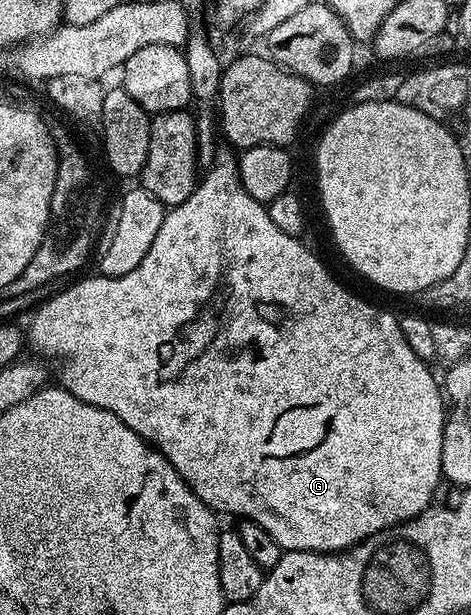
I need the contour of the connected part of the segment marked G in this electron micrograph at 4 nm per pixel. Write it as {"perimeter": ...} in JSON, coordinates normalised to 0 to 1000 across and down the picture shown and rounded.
{"perimeter":[[[463,244],[452,273],[433,283],[435,291],[431,288],[431,296],[412,306],[406,320],[352,348],[329,393],[321,405],[312,405],[312,418],[304,418],[278,444],[261,444],[253,450],[200,444],[191,454],[151,462],[140,473],[108,481],[81,502],[70,519],[70,538],[83,556],[138,577],[136,634],[180,655],[244,672],[244,678],[268,688],[297,714],[331,727],[342,741],[393,777],[401,793],[454,833],[480,831],[486,837],[558,854],[558,860],[584,873],[599,898],[724,899],[773,885],[766,883],[773,876],[805,868],[815,857],[834,857],[841,850],[858,854],[883,844],[917,820],[911,816],[928,798],[928,784],[934,787],[941,779],[936,745],[949,649],[930,611],[926,616],[911,605],[913,592],[892,584],[873,561],[864,561],[845,514],[807,506],[800,499],[783,506],[781,489],[739,473],[637,395],[641,390],[633,384],[590,372],[584,359],[575,359],[569,335],[541,327],[541,320],[516,307],[503,286],[503,259],[493,252],[497,247],[486,246]]]}

